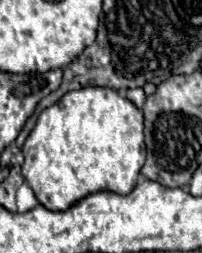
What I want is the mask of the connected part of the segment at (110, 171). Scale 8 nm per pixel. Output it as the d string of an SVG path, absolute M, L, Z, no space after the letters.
M82 87L78 91L64 93L52 107L38 115L38 121L24 141L22 153L22 177L32 187L40 205L50 211L64 211L76 201L90 193L114 191L118 195L128 195L140 175L146 161L146 145L142 111L118 91L108 87Z

